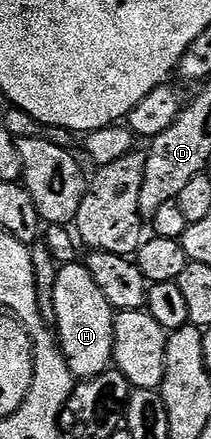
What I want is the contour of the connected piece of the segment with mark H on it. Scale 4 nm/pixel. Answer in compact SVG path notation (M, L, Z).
M82 262L64 263L55 271L54 330L57 332L59 347L65 361L76 380L82 381L97 377L112 366L113 329L115 328L115 308L105 301L105 293L97 285L91 270Z

